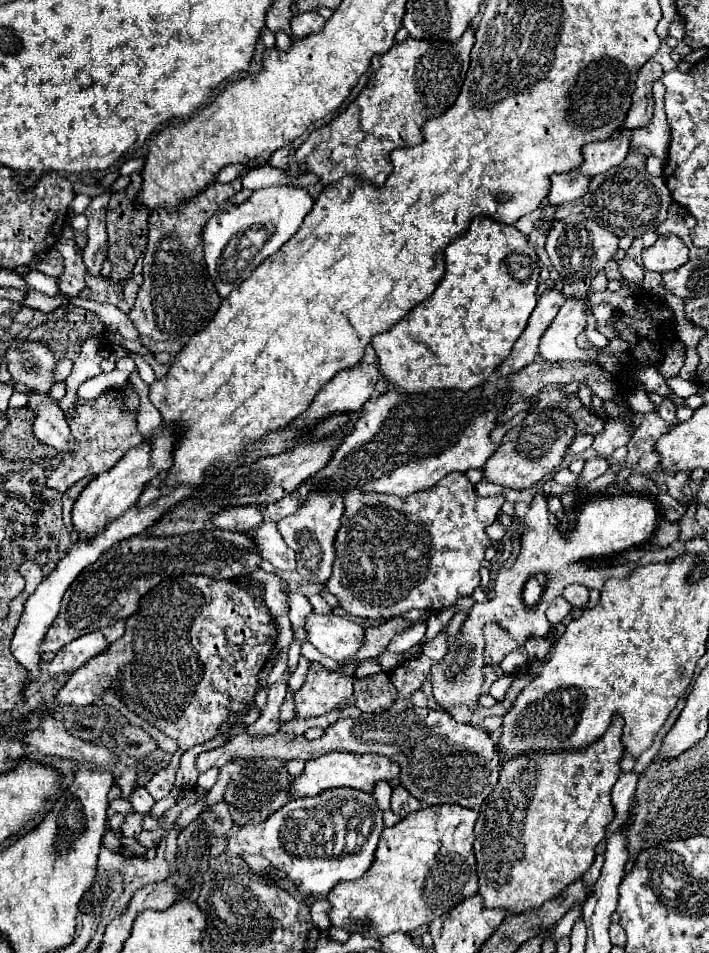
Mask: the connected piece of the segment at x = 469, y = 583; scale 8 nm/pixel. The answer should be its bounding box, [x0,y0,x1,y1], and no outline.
[326,472,506,620]

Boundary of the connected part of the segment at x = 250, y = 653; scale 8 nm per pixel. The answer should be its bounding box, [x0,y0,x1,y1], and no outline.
[54,576,276,754]

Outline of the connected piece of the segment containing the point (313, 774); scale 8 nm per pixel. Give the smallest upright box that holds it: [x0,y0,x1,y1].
[290,752,400,798]

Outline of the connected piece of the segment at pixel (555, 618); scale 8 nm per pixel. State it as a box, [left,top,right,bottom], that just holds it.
[546,596,572,624]

